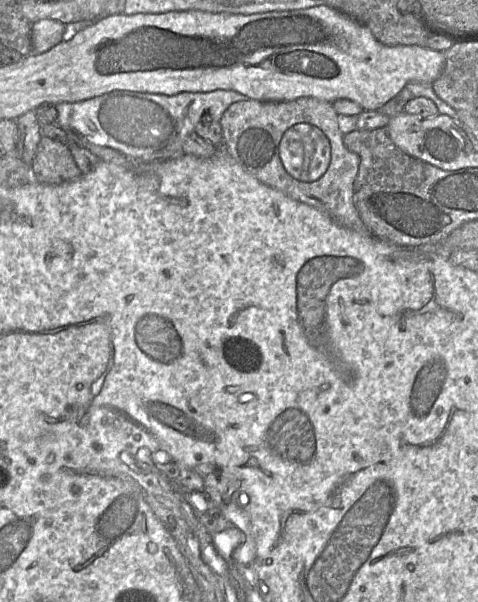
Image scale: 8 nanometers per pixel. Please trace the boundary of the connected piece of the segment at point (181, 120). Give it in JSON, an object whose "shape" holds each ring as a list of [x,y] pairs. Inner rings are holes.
{"shape":[[[115,90],[80,102],[58,103],[55,108],[64,131],[74,131],[89,143],[117,150],[136,162],[157,162],[182,155],[184,141],[196,132],[205,113],[219,122],[231,104],[246,99],[234,90],[175,95]]]}

